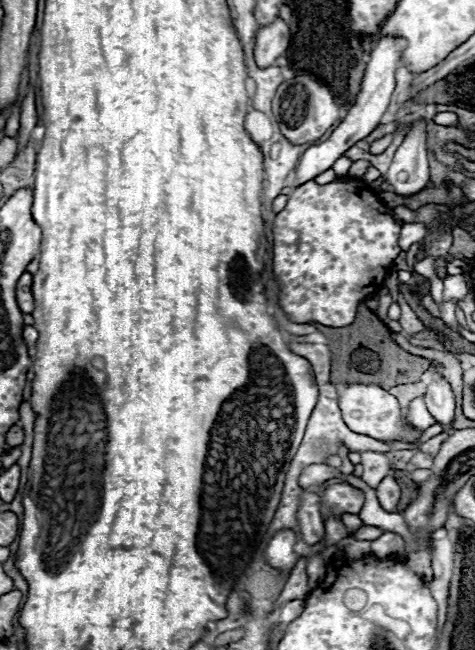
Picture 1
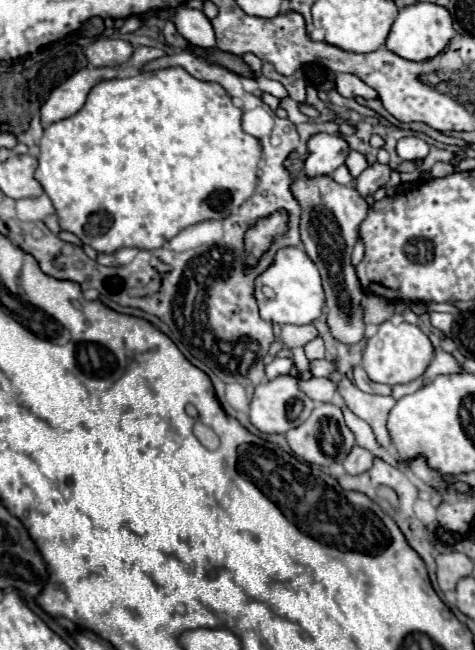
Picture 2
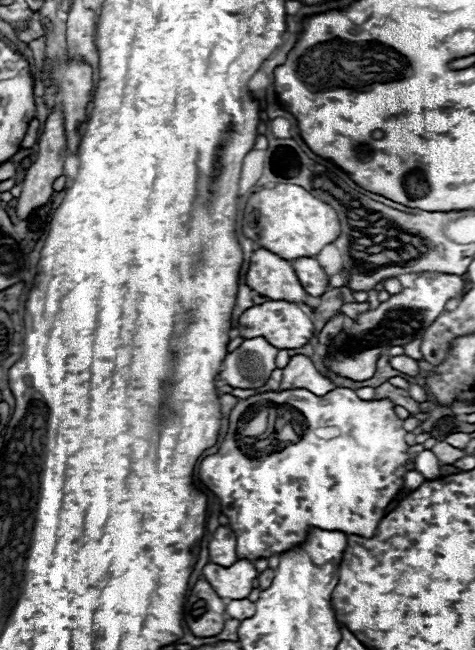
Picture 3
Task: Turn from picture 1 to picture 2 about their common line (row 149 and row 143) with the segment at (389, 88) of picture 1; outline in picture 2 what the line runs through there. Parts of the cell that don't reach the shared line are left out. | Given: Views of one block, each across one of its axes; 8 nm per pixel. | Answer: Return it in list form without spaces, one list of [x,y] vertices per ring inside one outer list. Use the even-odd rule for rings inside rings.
[[[316,134],[308,142],[308,160],[306,160],[306,174],[332,174],[336,168],[340,168],[350,152],[350,144],[342,136],[330,136],[330,134]]]

